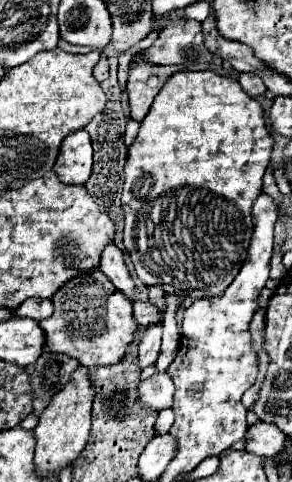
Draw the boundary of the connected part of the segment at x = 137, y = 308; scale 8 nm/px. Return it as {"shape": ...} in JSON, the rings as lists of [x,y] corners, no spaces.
{"shape":[[[133,301],[133,319],[137,325],[151,325],[157,323],[161,317],[159,311],[155,311],[155,307],[151,307],[149,303]]]}

